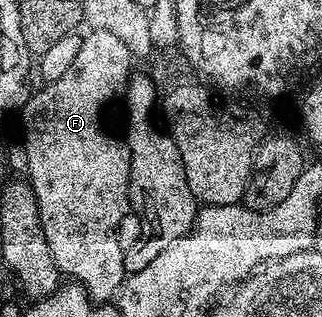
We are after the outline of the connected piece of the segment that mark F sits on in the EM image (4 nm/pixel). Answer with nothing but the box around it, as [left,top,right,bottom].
[20,30,132,300]

